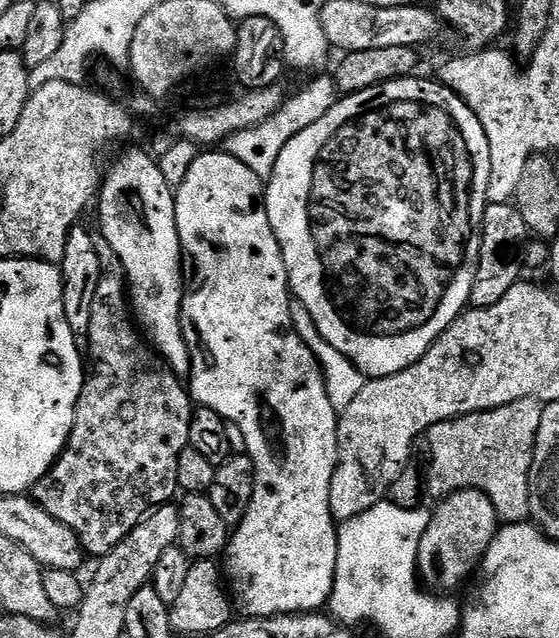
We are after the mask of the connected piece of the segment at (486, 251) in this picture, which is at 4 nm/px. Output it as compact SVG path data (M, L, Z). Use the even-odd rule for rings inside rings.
M489 203L482 217L480 226L480 256L476 266L474 285L470 289L469 304L473 308L498 305L506 293L518 282L521 282L520 258L524 255L524 238L530 232L522 213L511 203Z

